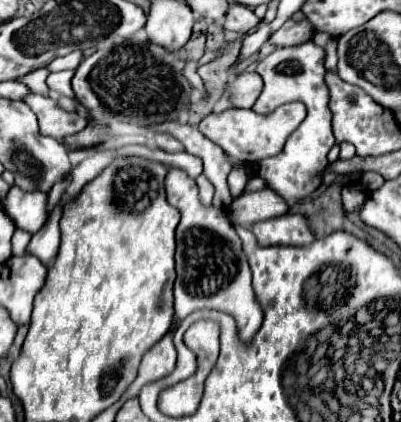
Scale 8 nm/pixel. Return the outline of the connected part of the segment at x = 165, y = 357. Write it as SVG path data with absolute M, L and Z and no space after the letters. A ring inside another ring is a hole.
M168 331L144 357L138 369L138 377L134 379L134 383L124 391L128 393L128 397L136 397L140 387L148 381L156 381L164 375L168 375L176 365L176 349L172 343L172 333Z

